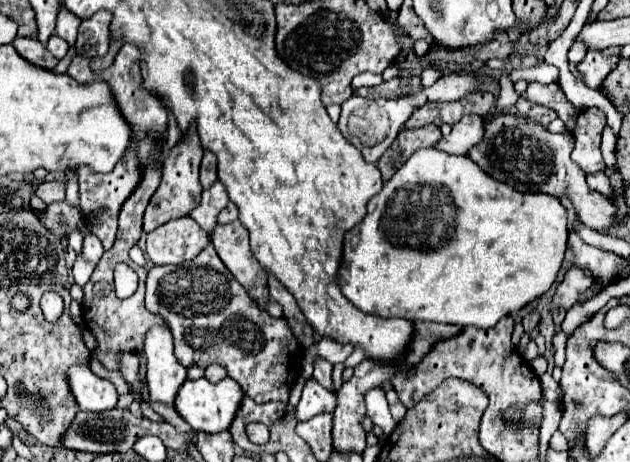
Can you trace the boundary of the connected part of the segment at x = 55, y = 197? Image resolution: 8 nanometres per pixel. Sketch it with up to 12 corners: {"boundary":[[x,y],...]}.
{"boundary":[[41,182],[33,188],[45,204],[65,200],[65,182]]}

